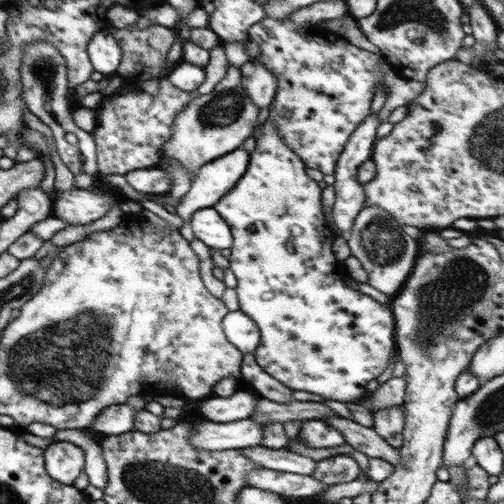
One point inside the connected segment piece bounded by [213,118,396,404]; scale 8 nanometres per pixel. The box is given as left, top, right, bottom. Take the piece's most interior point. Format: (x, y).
(318, 335)

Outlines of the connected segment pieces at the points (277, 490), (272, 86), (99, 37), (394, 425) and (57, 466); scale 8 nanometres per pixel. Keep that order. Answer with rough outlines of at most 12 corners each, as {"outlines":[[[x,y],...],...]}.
{"outlines":[[[264,467],[247,474],[247,486],[284,498],[316,496],[329,487],[312,475]],[[252,59],[240,68],[240,88],[262,109],[274,100],[277,80]],[[94,34],[87,53],[95,71],[116,74],[122,49],[112,34]],[[404,404],[373,413],[373,430],[396,449],[402,437]],[[56,441],[43,451],[46,472],[72,484],[85,470],[85,452]]]}

